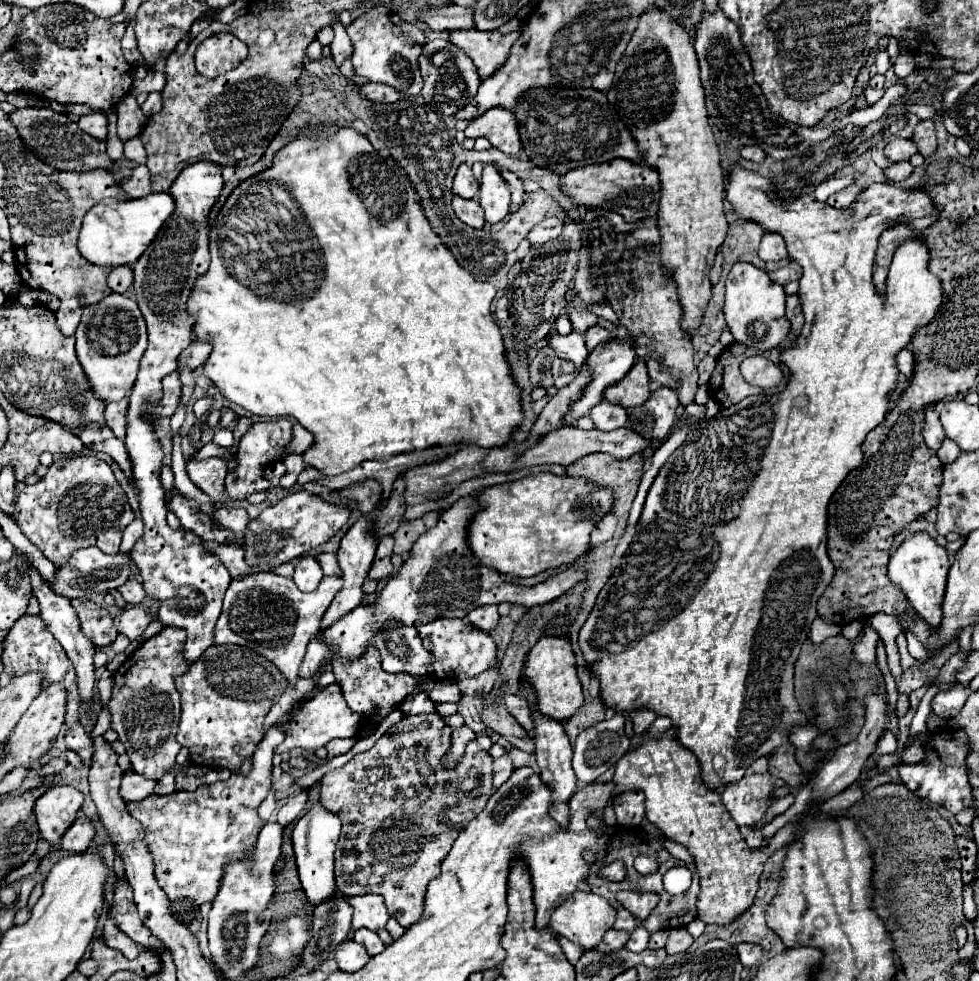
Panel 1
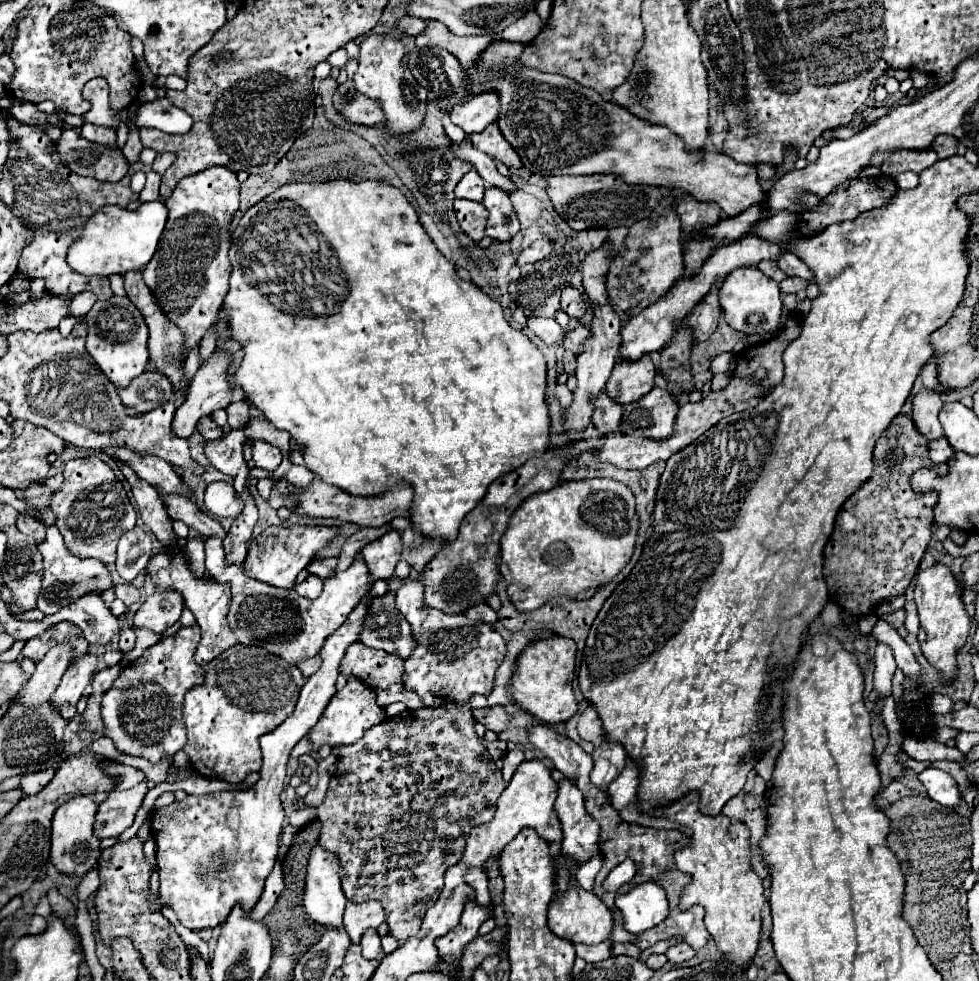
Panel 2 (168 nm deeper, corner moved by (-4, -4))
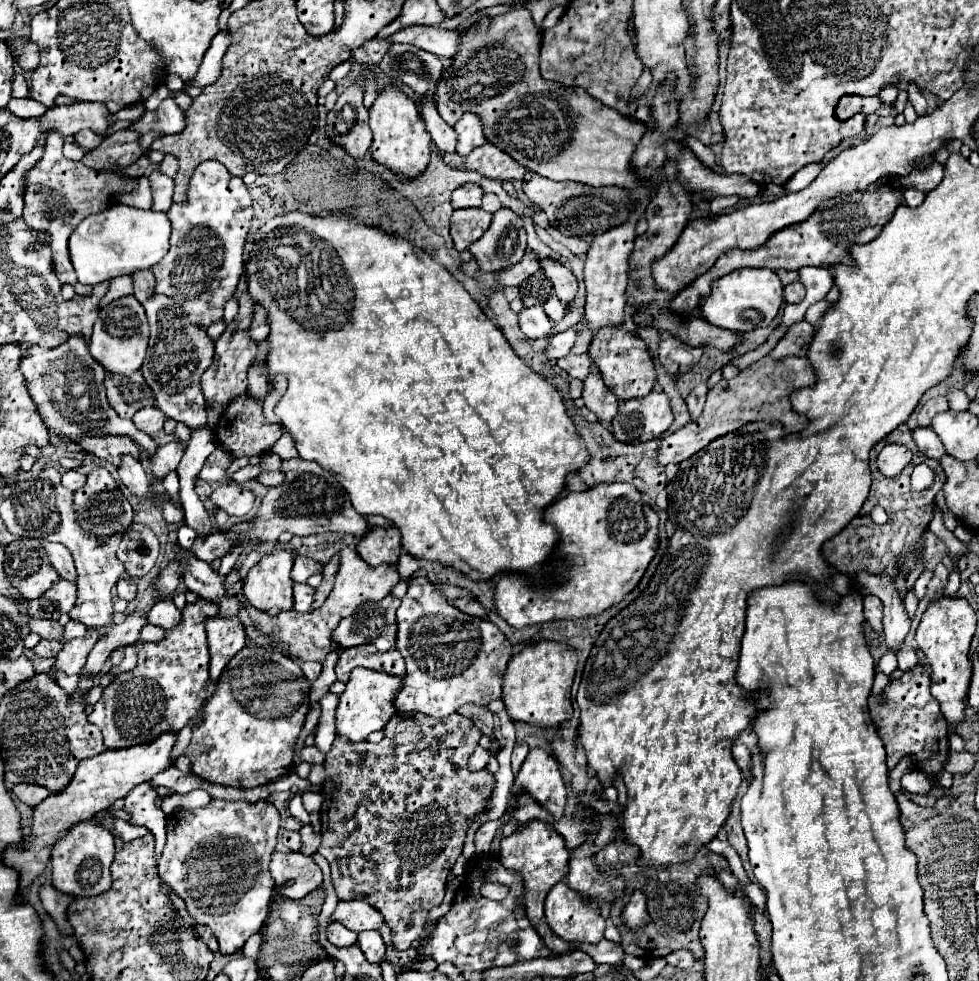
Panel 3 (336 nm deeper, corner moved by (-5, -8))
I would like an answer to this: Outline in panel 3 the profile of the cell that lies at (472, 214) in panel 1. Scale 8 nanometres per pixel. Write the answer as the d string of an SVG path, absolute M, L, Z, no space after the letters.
M459 208L451 216L451 238L459 252L479 240L491 224L491 214L481 208Z

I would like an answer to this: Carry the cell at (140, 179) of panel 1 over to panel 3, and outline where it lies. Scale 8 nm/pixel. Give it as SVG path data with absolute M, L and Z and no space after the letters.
M153 170L149 174L151 190L153 190L153 210L165 212L171 206L171 196L173 196L173 180L159 170Z

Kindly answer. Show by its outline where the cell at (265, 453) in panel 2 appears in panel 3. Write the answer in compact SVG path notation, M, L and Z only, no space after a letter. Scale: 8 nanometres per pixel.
M267 452L267 454L261 454L259 466L261 466L261 472L269 472L269 470L279 470L279 468L281 468L281 462L283 462L283 460L281 460L277 454Z

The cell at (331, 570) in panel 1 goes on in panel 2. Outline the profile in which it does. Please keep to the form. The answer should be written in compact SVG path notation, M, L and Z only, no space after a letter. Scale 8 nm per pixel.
M314 558L314 560L306 566L306 570L308 570L310 574L326 580L326 578L330 578L330 576L334 574L336 564L338 564L338 558Z

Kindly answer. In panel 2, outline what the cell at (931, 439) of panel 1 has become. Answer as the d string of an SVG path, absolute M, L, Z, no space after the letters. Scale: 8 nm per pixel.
M922 388L914 400L912 400L912 420L916 424L916 430L924 434L928 440L936 440L938 436L944 436L942 424L938 422L938 412L942 408L942 394L936 390Z

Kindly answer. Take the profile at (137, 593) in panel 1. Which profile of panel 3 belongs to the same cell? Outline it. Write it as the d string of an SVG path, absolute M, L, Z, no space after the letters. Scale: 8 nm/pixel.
M121 580L121 582L117 584L117 598L131 602L131 600L135 600L135 596L137 596L137 586L135 586L133 582Z

